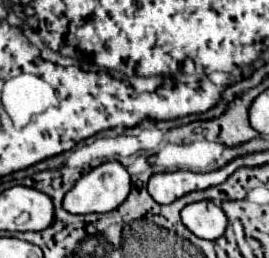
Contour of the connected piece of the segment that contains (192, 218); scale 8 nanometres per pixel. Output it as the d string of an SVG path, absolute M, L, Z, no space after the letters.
M198 201L182 209L182 223L200 239L216 241L226 231L226 215L212 201Z

